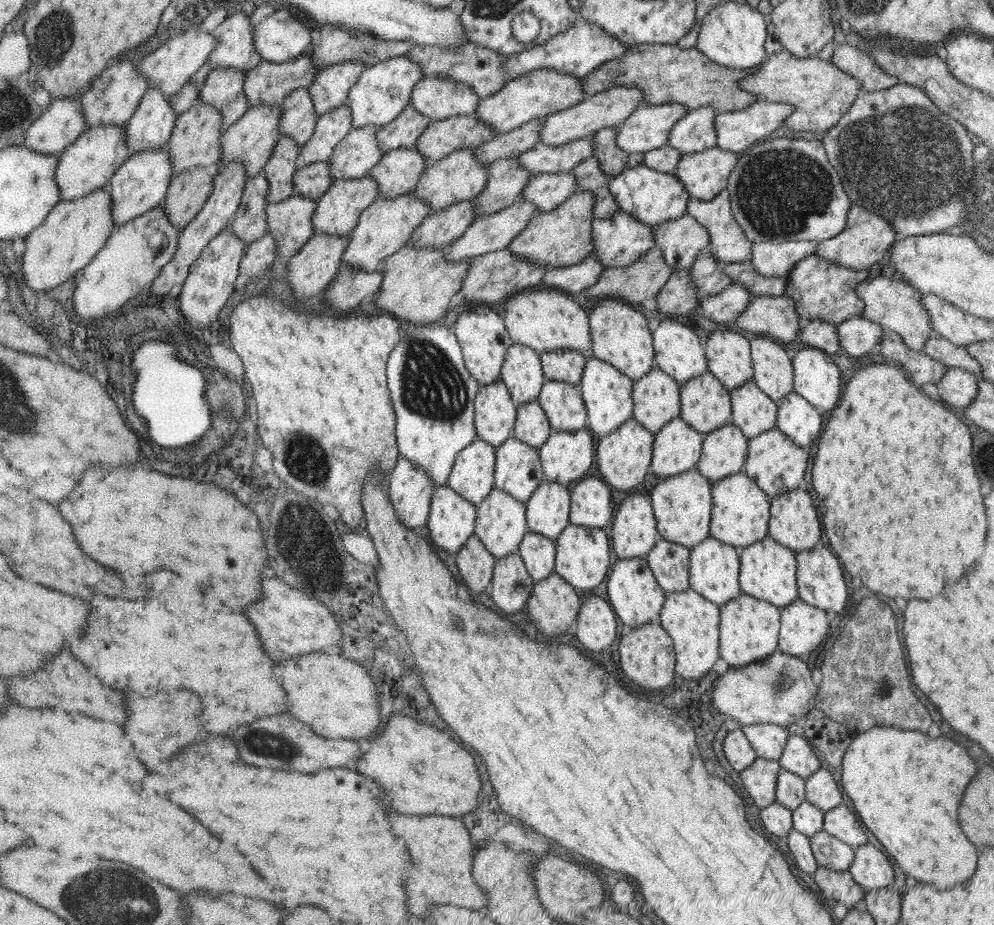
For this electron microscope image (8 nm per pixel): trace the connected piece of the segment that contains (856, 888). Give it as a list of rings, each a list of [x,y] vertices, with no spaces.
[[[818,865],[814,875],[814,882],[821,888],[824,899],[835,897],[838,901],[842,900],[846,907],[854,908],[865,898],[866,888],[851,877],[849,870],[832,870]]]

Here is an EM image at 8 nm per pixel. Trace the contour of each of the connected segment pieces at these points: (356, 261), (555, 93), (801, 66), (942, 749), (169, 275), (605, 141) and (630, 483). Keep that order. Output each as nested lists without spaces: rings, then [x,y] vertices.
[[[406,193],[396,198],[377,198],[363,212],[359,224],[351,232],[347,251],[341,260],[342,266],[348,265],[366,272],[381,270],[385,260],[407,246],[413,232],[431,214],[431,206],[416,195]]]
[[[541,68],[523,74],[508,81],[496,95],[483,98],[476,108],[476,116],[485,125],[490,125],[496,132],[505,133],[522,127],[528,121],[546,118],[552,113],[574,107],[586,98],[577,76],[558,72],[556,69]]]
[[[785,49],[770,55],[753,74],[742,78],[738,86],[754,94],[757,101],[794,105],[795,112],[787,119],[787,125],[793,131],[809,135],[834,128],[861,92],[856,77],[841,71],[832,61],[821,60],[818,56],[800,58]]]
[[[875,726],[856,733],[841,760],[842,790],[852,800],[862,823],[894,856],[905,874],[914,876],[917,882],[938,884],[940,888],[960,884],[972,876],[978,860],[976,846],[964,836],[958,824],[958,804],[968,782],[978,772],[976,762],[952,740],[928,738],[920,732],[904,732],[896,728]]]
[[[230,161],[219,170],[219,173],[214,177],[214,190],[211,192],[211,196],[205,203],[203,210],[186,227],[182,228],[175,256],[173,256],[173,259],[167,266],[163,267],[159,278],[151,284],[144,295],[156,294],[162,296],[168,294],[174,286],[185,282],[191,272],[191,264],[199,258],[204,248],[207,248],[208,244],[211,243],[211,240],[235,218],[241,204],[241,199],[243,198],[243,191],[248,183],[245,172],[247,170],[243,162],[241,163],[240,161]]]
[[[618,127],[603,128],[592,135],[596,148],[594,156],[598,157],[601,169],[608,178],[615,177],[626,169],[629,155],[617,143],[617,129]]]
[[[632,417],[620,428],[604,437],[599,437],[598,440],[600,442],[596,452],[597,468],[595,473],[602,475],[612,488],[616,488],[617,491],[622,490],[622,492],[633,490],[638,484],[644,482],[644,476],[650,466],[652,442],[654,442],[648,429],[643,428],[639,421]]]

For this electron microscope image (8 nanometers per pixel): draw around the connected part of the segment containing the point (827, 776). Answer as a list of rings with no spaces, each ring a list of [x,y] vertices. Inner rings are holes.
[[[821,766],[805,780],[805,800],[824,813],[842,803],[842,793],[829,768]]]

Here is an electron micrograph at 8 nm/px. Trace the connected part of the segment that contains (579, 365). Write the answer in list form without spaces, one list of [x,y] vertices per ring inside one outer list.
[[[556,349],[542,354],[543,367],[548,380],[568,381],[578,385],[582,382],[584,355],[576,349]]]

